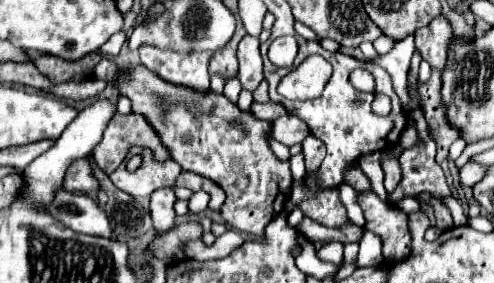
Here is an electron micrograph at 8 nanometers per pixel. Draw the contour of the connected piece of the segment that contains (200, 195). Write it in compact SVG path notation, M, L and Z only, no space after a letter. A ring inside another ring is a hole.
M202 190L200 192L194 192L192 196L190 196L190 200L188 200L188 210L192 212L192 214L202 214L204 210L206 210L206 206L208 206L208 194L204 194Z

